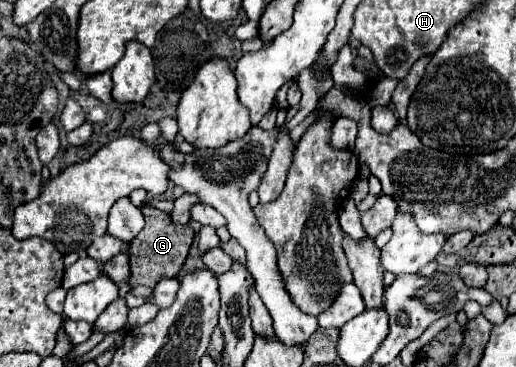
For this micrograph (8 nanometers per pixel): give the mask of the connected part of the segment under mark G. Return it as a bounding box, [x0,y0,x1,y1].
[130,206,194,288]

